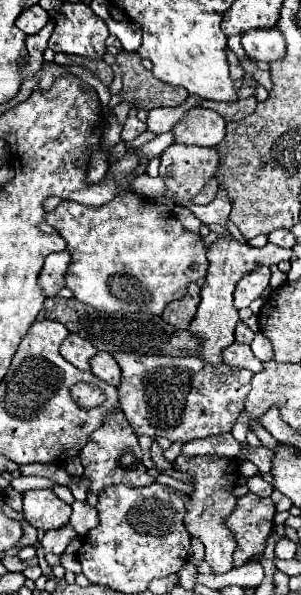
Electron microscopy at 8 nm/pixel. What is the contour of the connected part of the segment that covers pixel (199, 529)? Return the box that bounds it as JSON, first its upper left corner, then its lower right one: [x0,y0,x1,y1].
[174,454,240,574]

